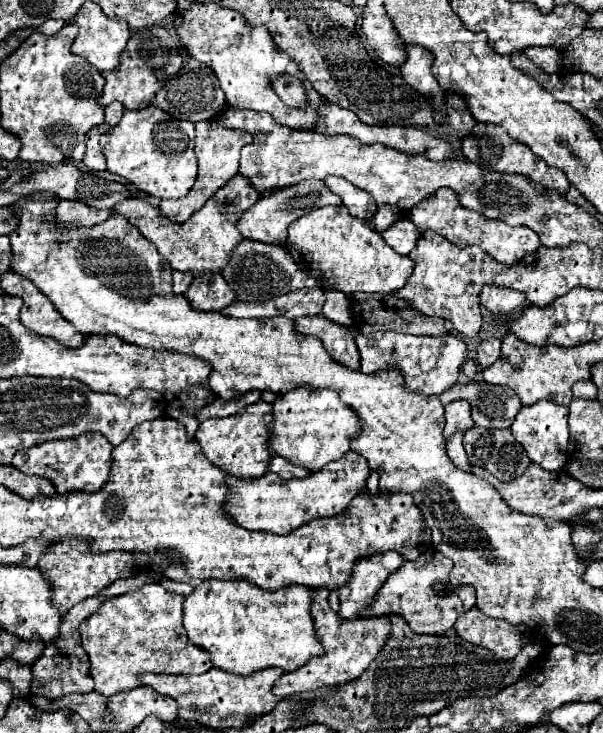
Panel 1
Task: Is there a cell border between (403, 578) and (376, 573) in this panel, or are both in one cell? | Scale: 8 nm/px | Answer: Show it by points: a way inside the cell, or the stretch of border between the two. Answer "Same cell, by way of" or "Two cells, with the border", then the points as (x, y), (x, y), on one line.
Two cells, with the border (372, 601), (373, 596), (376, 596), (380, 587), (386, 582), (386, 579), (392, 576), (392, 573), (398, 571), (407, 561)

